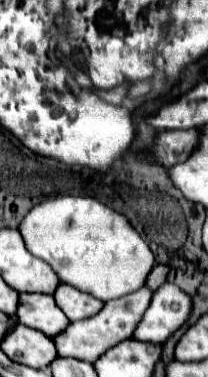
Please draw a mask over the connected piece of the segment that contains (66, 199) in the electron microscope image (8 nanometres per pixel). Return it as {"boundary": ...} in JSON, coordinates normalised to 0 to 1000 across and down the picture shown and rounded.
{"boundary":[[[298,517],[154,549],[96,592],[96,623],[154,676],[212,687],[298,751],[481,798],[529,798],[692,761],[740,676],[625,586],[442,523]]]}

